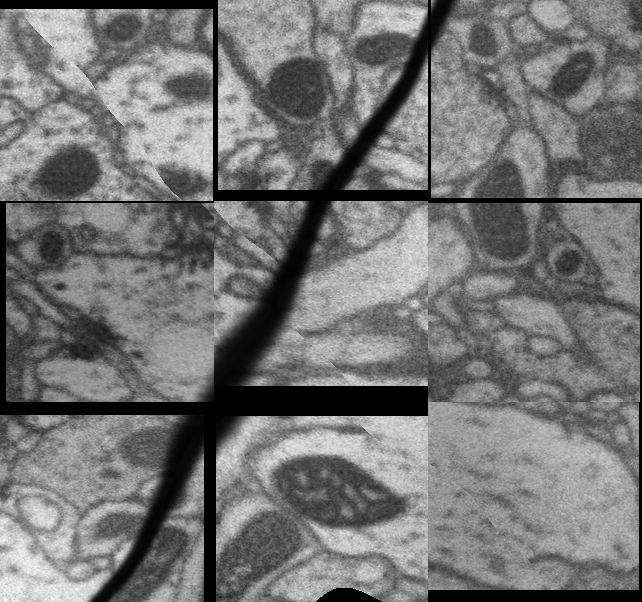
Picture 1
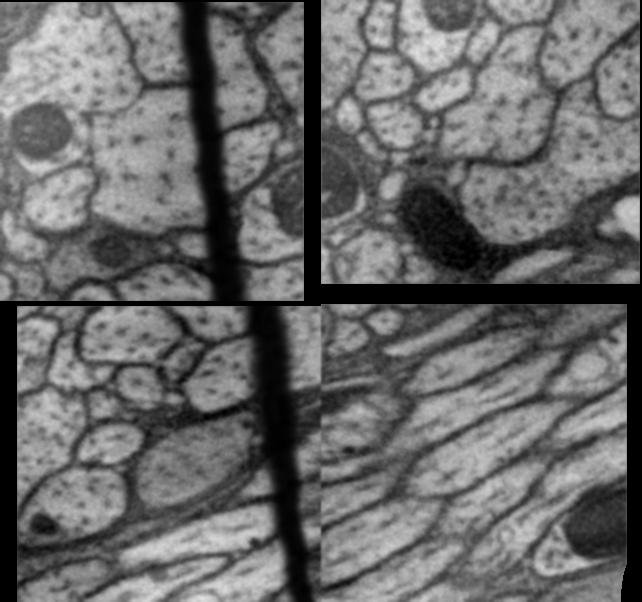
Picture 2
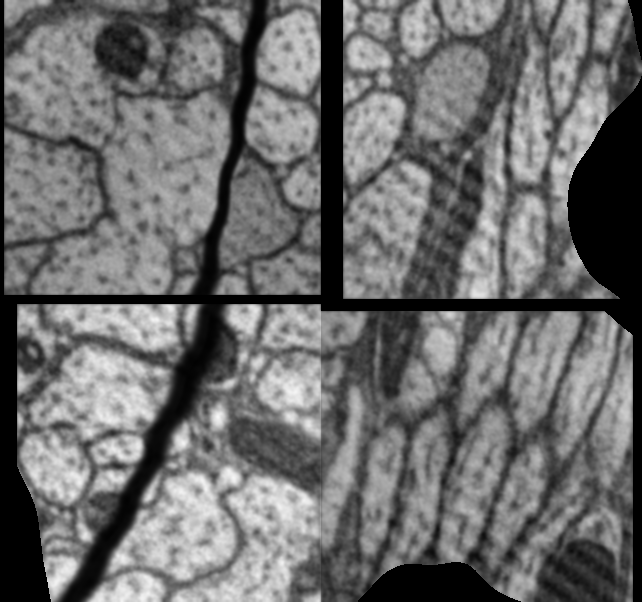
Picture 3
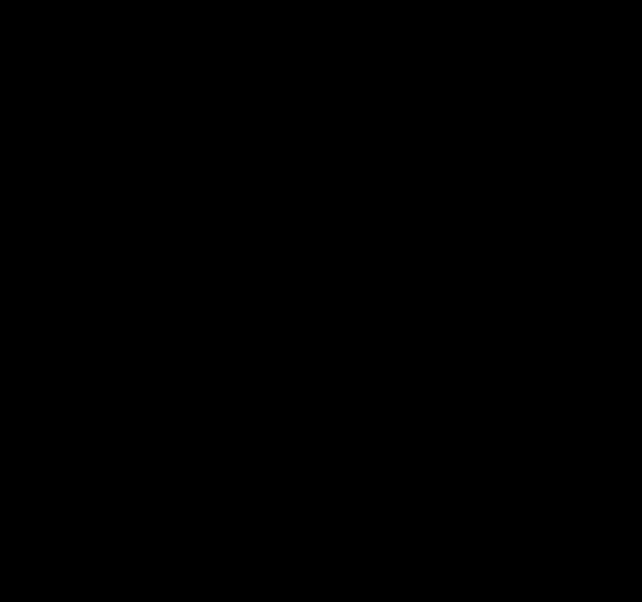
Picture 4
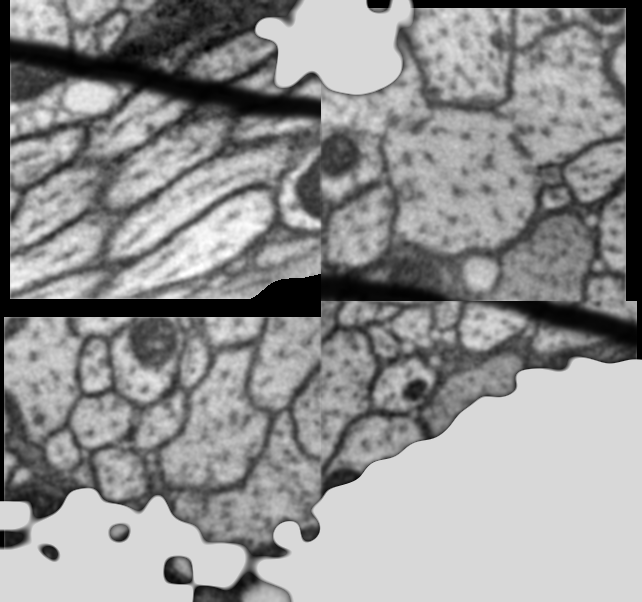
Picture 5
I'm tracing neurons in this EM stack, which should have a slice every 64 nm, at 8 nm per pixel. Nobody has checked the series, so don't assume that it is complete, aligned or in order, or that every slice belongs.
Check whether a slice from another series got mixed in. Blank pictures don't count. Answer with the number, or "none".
1

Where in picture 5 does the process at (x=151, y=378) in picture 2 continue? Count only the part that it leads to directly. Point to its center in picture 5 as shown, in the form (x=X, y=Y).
(x=413, y=324)

